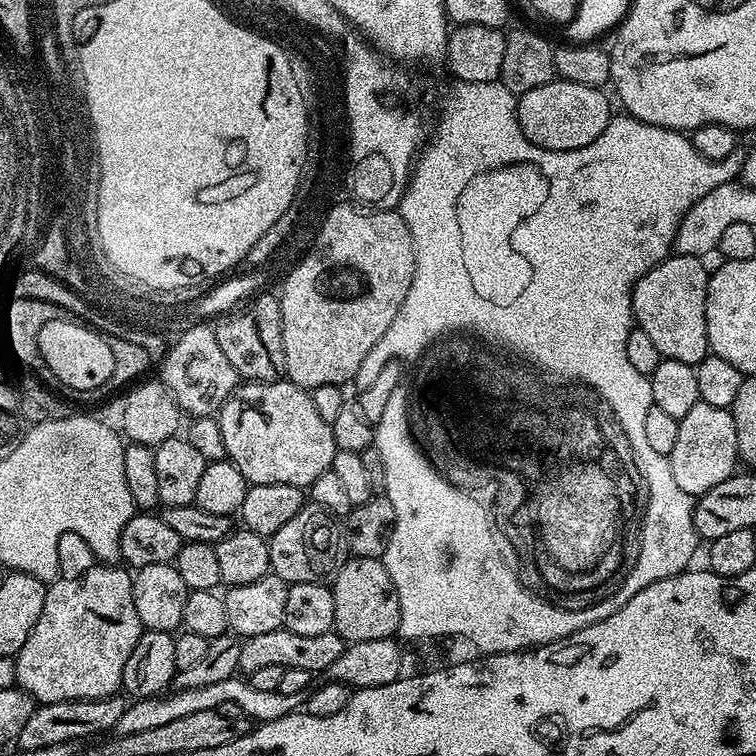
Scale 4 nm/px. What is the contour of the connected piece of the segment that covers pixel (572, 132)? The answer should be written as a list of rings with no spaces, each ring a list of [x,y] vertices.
[[[551,80],[548,84],[534,86],[534,90],[519,93],[516,117],[522,134],[530,142],[546,150],[574,150],[594,142],[606,130],[610,119],[608,100],[598,88],[578,86],[578,82]]]

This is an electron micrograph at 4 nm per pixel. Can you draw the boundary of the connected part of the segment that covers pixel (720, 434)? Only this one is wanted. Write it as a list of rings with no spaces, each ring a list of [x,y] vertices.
[[[701,402],[679,422],[678,439],[672,455],[668,457],[670,470],[674,470],[674,482],[678,482],[686,494],[698,498],[706,494],[706,490],[714,490],[718,482],[726,482],[726,478],[737,471],[738,438],[734,430],[734,418],[729,409]]]

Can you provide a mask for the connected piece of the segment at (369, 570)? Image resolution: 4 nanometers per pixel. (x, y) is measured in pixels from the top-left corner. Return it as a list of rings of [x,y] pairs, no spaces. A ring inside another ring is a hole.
[[[352,556],[345,559],[330,584],[334,594],[334,630],[346,642],[393,639],[400,631],[400,603],[383,559]]]

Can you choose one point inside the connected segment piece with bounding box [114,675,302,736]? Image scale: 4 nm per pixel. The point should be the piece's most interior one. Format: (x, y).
(262, 706)

